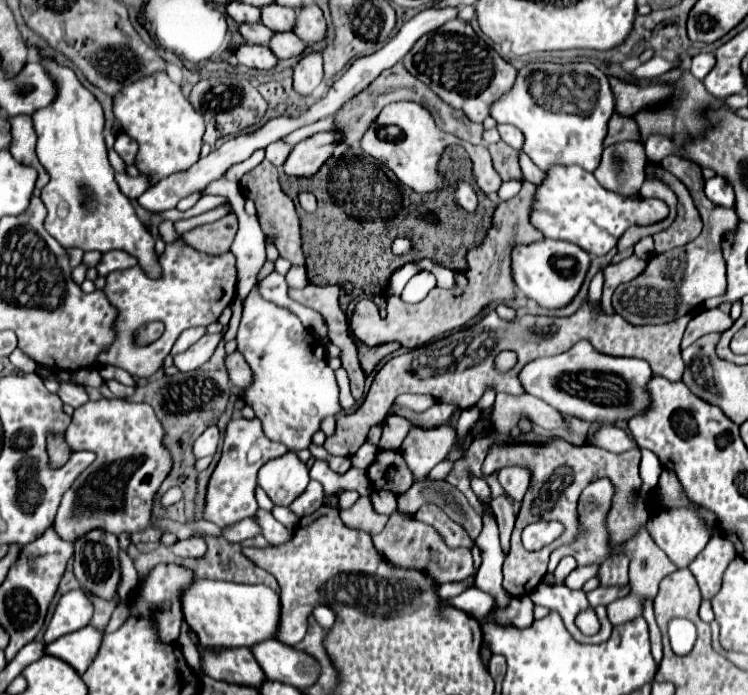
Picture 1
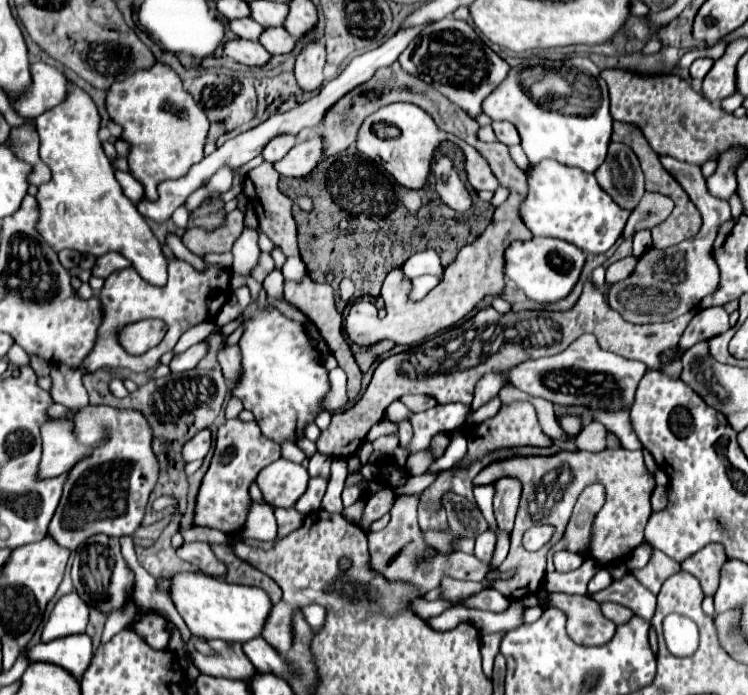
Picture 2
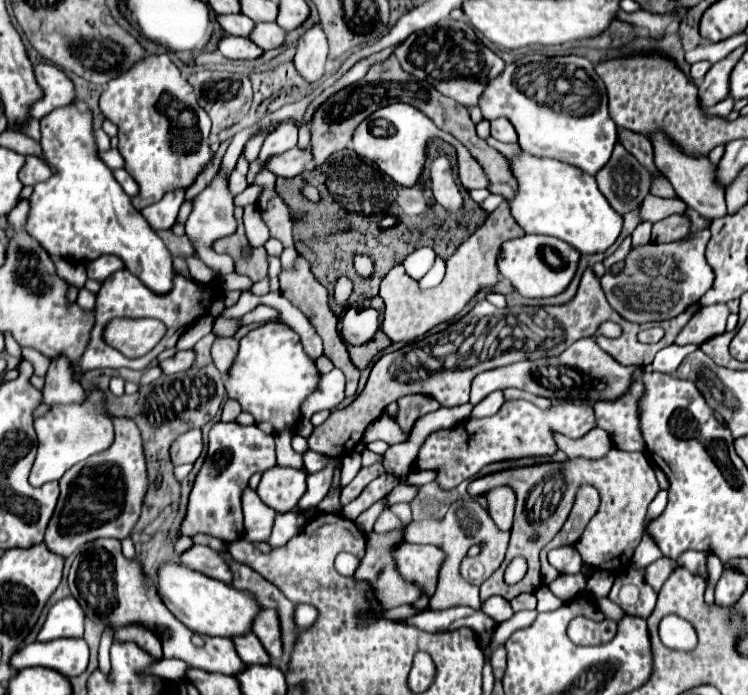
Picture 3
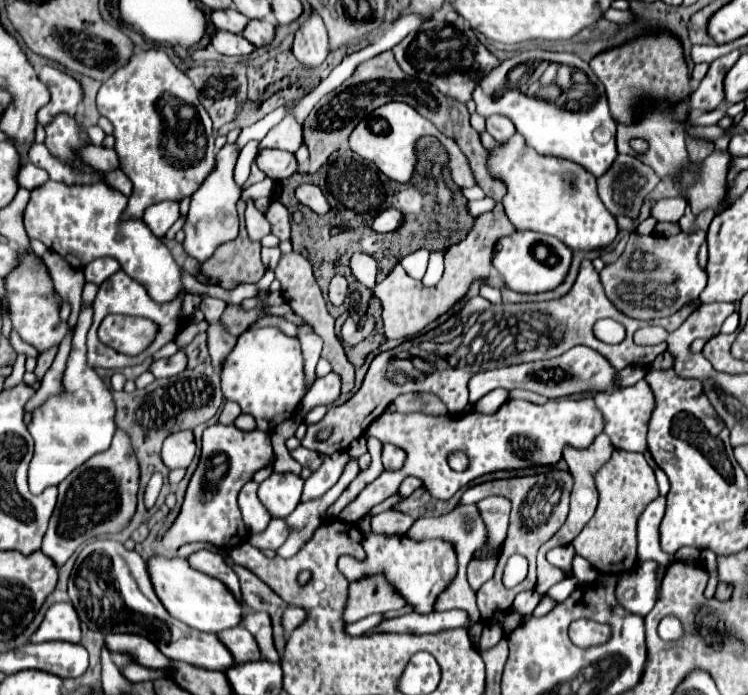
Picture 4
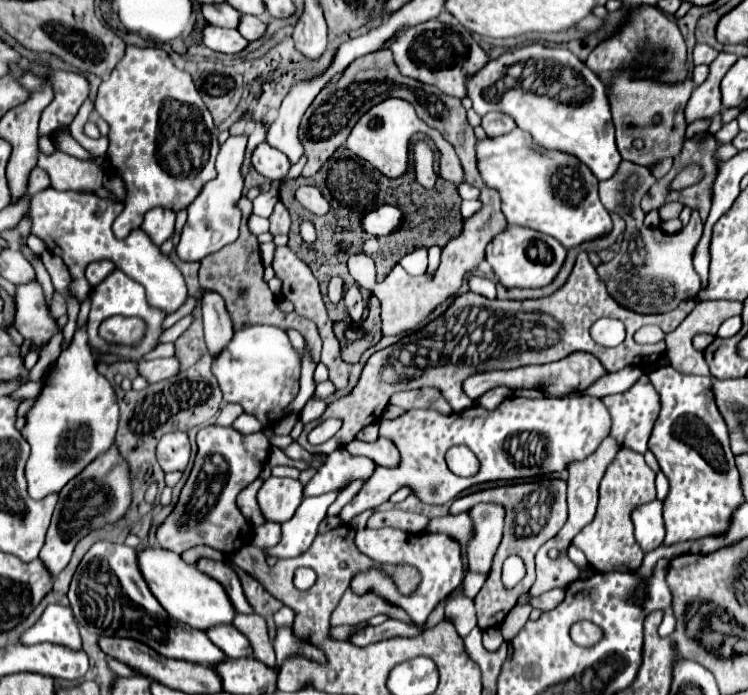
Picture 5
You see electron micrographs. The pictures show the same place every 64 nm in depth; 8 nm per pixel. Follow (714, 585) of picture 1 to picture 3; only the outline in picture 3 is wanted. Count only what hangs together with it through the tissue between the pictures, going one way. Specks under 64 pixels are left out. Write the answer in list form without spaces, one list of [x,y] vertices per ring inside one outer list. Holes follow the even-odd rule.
[[[684,552],[679,556],[677,563],[708,582],[708,566],[706,566],[708,556],[712,556],[712,552]]]

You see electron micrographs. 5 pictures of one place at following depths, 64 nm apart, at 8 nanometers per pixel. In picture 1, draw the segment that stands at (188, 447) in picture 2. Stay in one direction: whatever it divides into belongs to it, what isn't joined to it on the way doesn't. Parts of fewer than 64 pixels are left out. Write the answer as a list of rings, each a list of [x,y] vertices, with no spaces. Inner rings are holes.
[[[210,426],[196,442],[194,442],[194,456],[204,458],[204,456],[214,456],[218,450],[218,444],[222,440],[222,430],[218,426]]]

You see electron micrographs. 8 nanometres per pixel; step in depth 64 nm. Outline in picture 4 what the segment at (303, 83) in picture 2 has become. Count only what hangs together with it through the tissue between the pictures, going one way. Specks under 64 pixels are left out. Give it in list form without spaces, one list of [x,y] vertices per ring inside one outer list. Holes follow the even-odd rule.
[[[312,14],[312,18],[298,28],[298,32],[294,36],[292,52],[294,52],[296,60],[308,70],[318,68],[326,60],[328,36],[326,36],[322,18],[318,14]]]

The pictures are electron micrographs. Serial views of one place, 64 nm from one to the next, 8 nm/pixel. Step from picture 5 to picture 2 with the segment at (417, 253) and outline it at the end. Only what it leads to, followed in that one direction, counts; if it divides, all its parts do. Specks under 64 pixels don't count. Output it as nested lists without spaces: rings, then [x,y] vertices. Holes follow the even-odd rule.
[[[426,250],[426,252],[418,252],[418,254],[410,256],[404,262],[402,272],[404,272],[404,278],[408,278],[408,280],[422,276],[422,274],[434,274],[440,278],[440,282],[444,280],[444,266],[440,264],[440,258],[434,250]]]

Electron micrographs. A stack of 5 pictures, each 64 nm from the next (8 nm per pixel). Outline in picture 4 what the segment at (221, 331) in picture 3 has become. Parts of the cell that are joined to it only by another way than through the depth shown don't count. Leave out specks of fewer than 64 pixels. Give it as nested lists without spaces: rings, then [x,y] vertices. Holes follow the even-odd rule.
[[[228,306],[228,308],[224,310],[224,316],[220,318],[220,324],[224,324],[224,328],[226,328],[232,336],[240,336],[252,322],[256,322],[256,320],[260,318],[260,310],[262,310],[262,308],[244,312],[244,310],[240,310],[240,306]]]

